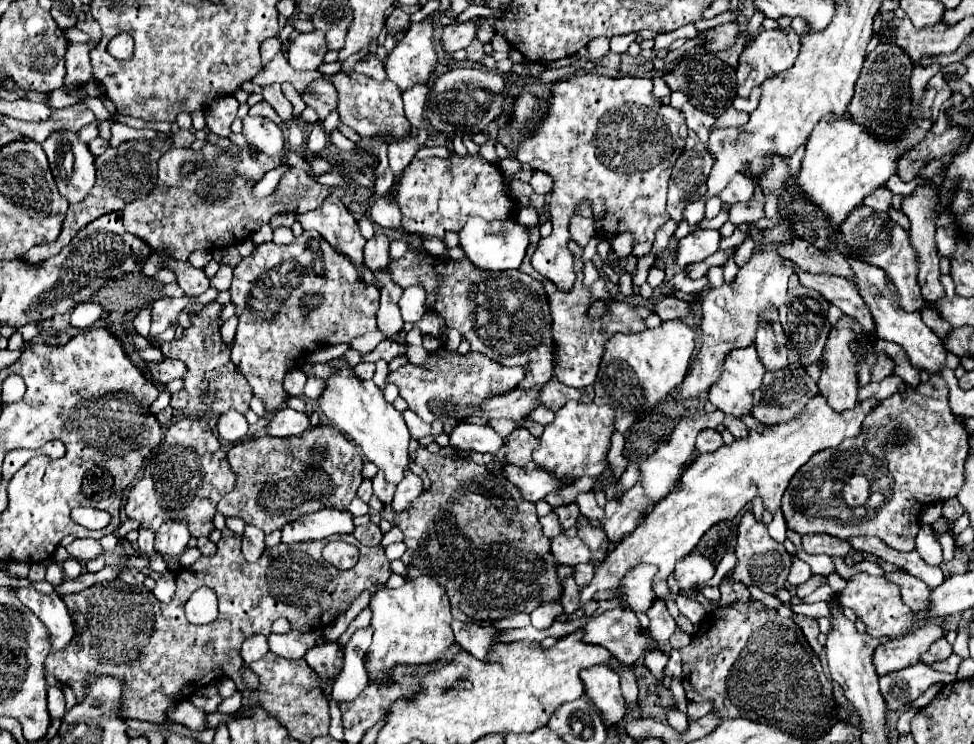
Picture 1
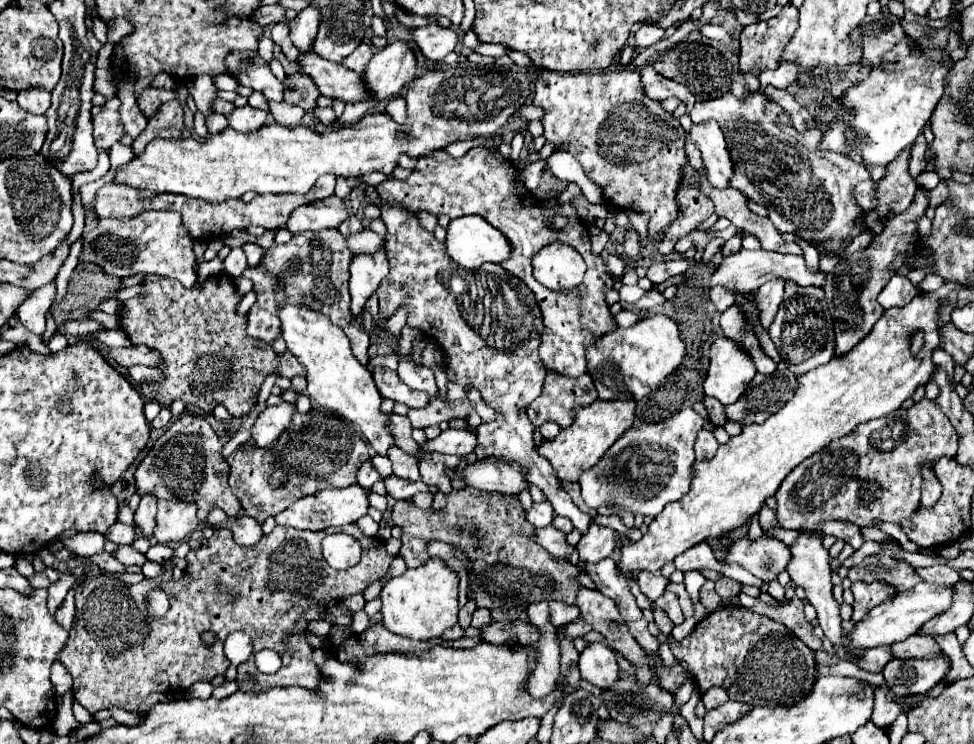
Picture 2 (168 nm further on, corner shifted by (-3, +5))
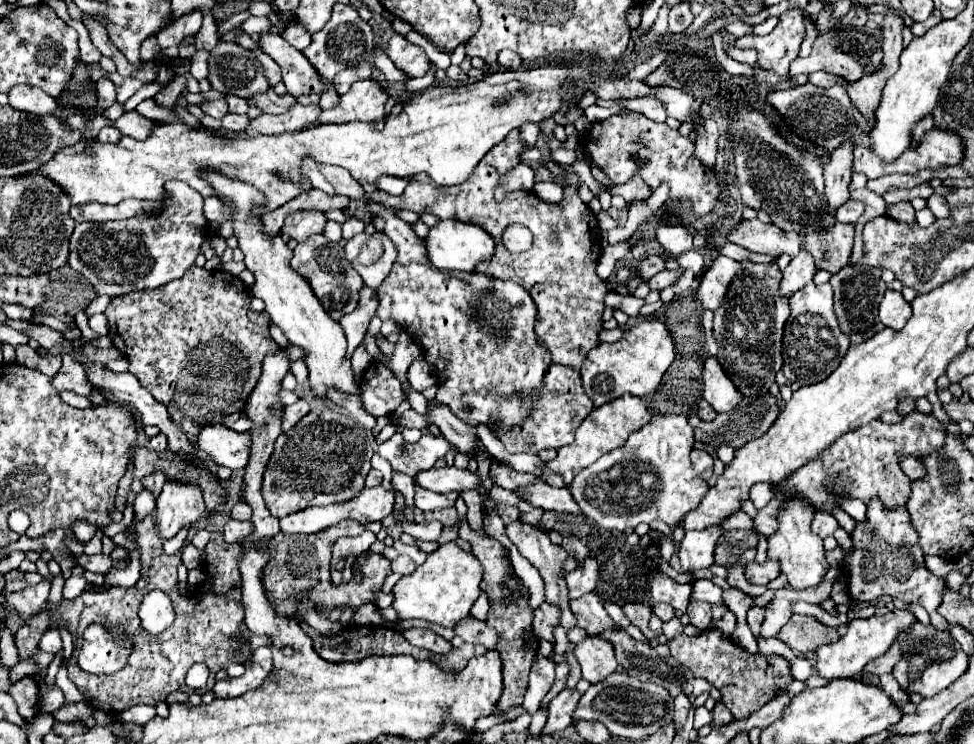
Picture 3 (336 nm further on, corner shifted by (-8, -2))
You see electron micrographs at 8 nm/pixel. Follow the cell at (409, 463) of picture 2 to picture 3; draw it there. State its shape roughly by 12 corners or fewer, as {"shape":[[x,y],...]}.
{"shape":[[400,433],[378,447],[394,471],[414,477],[452,445],[442,435],[408,443]]}

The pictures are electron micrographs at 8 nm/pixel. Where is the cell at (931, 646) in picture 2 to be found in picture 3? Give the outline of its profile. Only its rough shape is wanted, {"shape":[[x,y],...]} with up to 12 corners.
{"shape":[[900,645],[864,665],[864,673],[884,675],[902,659]]}

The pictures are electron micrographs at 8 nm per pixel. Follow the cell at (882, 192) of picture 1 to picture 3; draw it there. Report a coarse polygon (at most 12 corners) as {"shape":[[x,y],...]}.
{"shape":[[850,199],[836,213],[840,223],[856,223],[864,203]]}

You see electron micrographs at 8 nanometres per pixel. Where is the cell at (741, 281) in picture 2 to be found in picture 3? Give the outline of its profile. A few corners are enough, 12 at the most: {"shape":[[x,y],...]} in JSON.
{"shape":[[716,257],[700,275],[698,299],[718,309],[742,265]]}

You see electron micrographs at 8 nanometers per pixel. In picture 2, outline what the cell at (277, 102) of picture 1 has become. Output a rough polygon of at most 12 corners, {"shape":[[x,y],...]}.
{"shape":[[229,54],[241,86],[283,102],[283,82],[259,54]]}

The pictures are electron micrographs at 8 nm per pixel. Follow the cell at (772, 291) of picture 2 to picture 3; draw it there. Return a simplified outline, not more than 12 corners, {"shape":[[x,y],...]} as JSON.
{"shape":[[800,251],[782,273],[782,295],[796,293],[816,273],[814,257]]}

